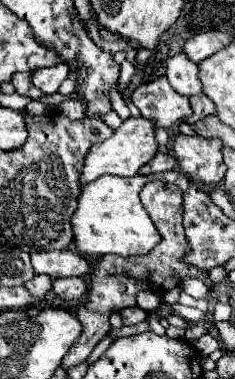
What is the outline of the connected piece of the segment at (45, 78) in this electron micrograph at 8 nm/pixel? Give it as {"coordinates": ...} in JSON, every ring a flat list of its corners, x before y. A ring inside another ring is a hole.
{"coordinates":[[58,64,58,66,52,66,52,68,38,68,32,76,32,82,44,94,54,94,54,92,58,92,60,84,64,82,66,74,68,74,66,64]]}

